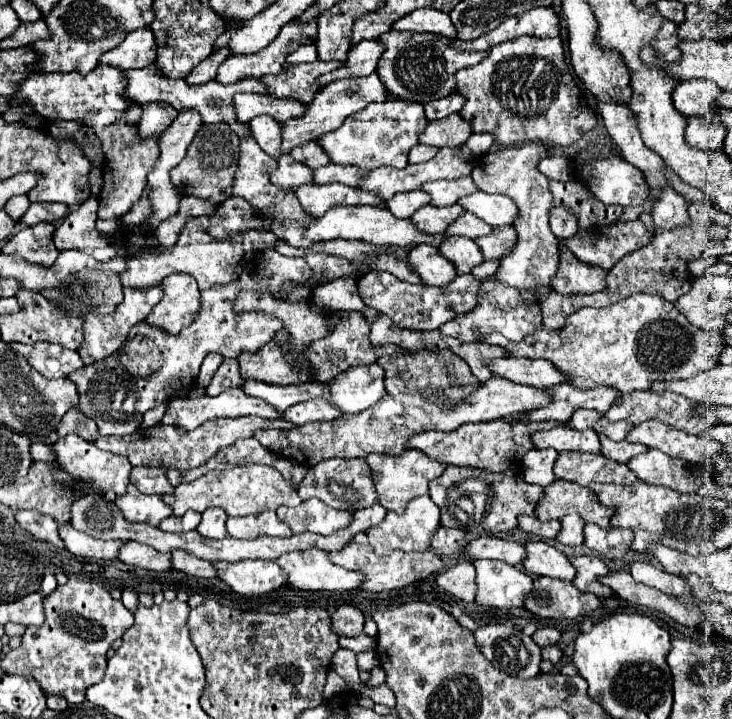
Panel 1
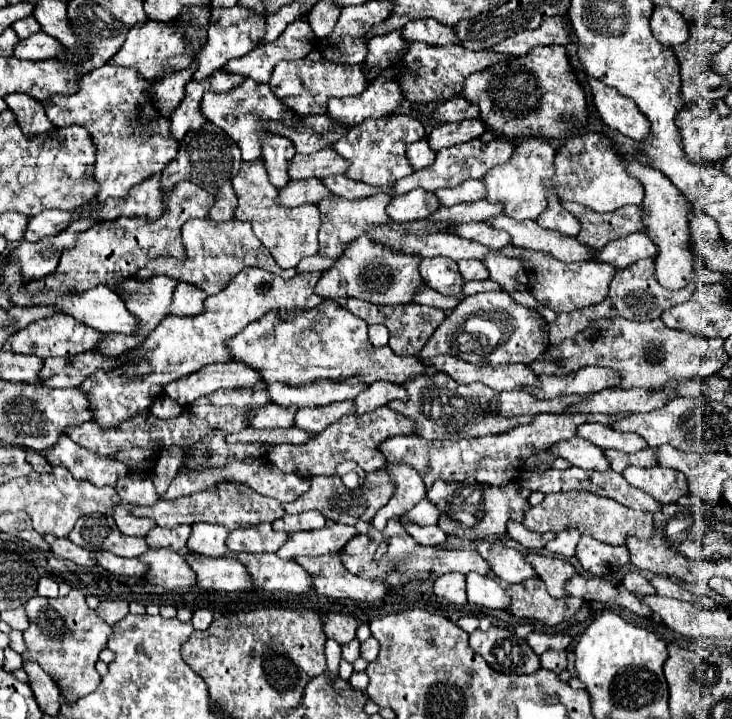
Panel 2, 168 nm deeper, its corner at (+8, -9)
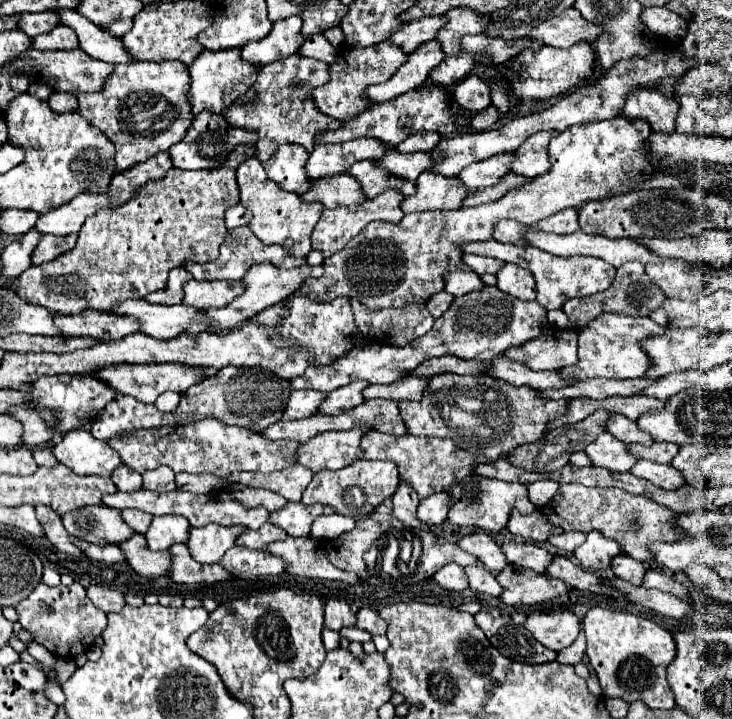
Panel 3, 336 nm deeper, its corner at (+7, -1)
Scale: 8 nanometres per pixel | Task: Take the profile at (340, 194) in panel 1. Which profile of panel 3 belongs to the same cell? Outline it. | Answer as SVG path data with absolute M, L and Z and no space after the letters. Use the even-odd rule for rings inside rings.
M387 191L385 195L377 195L375 199L369 199L365 203L359 205L349 205L349 207L337 207L337 209L325 209L315 231L313 231L313 249L321 251L325 257L341 251L365 225L369 225L371 221L389 221L389 223L399 223L403 219L403 211L401 211L401 203L403 203L405 195L397 193L397 191Z

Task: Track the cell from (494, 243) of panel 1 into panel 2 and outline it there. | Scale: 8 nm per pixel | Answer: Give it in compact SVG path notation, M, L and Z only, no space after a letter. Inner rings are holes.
M490 251L482 263L490 271L490 279L500 283L508 291L522 291L528 289L528 277L522 259L518 257L508 257L502 251Z

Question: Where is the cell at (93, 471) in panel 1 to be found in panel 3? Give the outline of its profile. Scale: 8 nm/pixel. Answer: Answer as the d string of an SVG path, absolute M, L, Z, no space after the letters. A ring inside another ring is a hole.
M85 429L69 431L63 441L53 447L53 455L77 475L109 477L113 469L121 465L117 451Z

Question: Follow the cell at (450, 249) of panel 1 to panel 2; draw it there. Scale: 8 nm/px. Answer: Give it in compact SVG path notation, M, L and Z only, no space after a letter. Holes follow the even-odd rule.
M460 259L458 267L460 267L460 273L466 281L470 281L470 279L488 279L488 271L484 271L484 265L476 259Z

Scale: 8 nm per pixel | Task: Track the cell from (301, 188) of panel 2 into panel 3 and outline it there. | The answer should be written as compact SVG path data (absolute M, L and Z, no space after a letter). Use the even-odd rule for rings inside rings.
M341 175L337 179L317 179L313 181L313 187L301 195L307 203L321 203L325 209L335 209L341 205L353 205L367 201L367 195L363 193L361 185L353 175Z

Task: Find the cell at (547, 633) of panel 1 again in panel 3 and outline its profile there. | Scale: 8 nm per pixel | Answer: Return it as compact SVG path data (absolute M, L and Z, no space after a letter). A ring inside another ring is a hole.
M533 611L525 629L547 649L561 651L569 647L579 635L579 619L571 611Z

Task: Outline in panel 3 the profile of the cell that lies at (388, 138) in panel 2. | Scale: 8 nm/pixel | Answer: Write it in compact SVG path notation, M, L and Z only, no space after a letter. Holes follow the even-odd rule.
M385 145L385 147L387 147L387 153L383 159L379 159L379 167L387 169L391 175L397 175L411 183L415 183L423 171L431 169L439 161L433 157L431 151L405 155L405 153L399 153L395 147L389 147L389 145Z

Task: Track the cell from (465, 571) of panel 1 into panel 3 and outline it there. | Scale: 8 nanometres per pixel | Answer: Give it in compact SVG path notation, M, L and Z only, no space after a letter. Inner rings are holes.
M457 563L445 565L445 567L443 567L441 571L437 571L433 577L435 577L435 581L437 581L441 587L445 587L445 589L449 589L449 591L463 591L463 589L469 587L467 575L465 575L463 567L457 565Z

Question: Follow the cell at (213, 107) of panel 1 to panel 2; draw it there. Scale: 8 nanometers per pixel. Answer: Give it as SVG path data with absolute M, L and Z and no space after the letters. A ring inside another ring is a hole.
M244 79L240 85L236 85L228 93L210 93L210 91L204 93L202 115L206 121L224 129L234 139L234 143L242 151L244 161L260 159L262 155L260 135L264 135L266 131L264 127L260 127L260 119L280 119L284 123L292 123L292 119L296 119L296 113L288 111L288 107L282 107L282 103L276 99L276 95L272 95L268 85L260 85L252 79Z

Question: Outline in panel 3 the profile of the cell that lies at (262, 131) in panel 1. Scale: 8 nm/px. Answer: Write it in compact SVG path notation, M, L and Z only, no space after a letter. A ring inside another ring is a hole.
M281 145L277 155L263 163L269 179L273 179L281 189L303 195L311 189L311 179L305 173L305 163L309 153L297 145Z

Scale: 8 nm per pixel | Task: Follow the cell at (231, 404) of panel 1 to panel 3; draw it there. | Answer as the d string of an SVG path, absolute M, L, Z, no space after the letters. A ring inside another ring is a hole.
M307 389L305 391L293 391L283 419L303 419L309 415L317 415L323 401L325 401L325 393L307 391Z

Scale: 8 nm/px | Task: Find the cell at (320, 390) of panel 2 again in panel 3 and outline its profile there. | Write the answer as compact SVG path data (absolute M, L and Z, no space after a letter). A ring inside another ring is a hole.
M483 287L479 293L469 293L457 297L443 317L435 319L429 333L413 339L405 347L393 347L385 343L363 341L355 343L345 355L335 359L325 367L307 367L301 377L291 379L291 389L315 389L315 391L335 391L351 381L363 379L367 383L393 383L407 373L415 371L419 363L429 357L453 355L459 359L479 359L489 361L503 355L505 349L527 343L533 337L539 337L549 327L547 309L537 301L521 301L509 293L499 291L497 287Z

